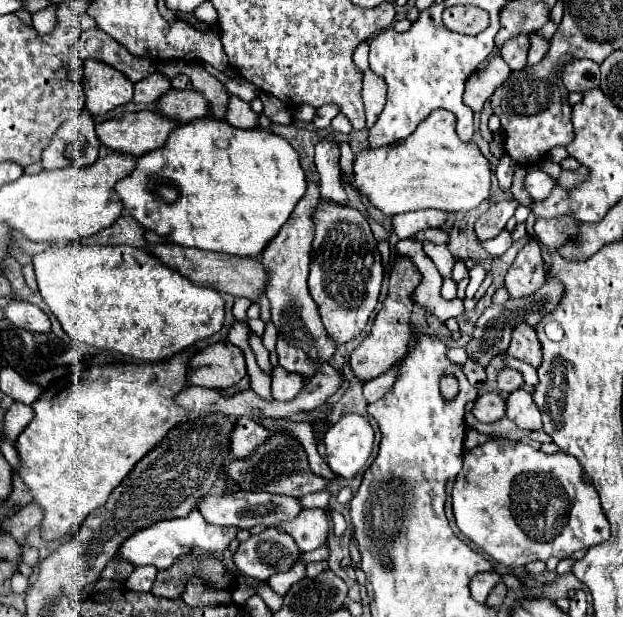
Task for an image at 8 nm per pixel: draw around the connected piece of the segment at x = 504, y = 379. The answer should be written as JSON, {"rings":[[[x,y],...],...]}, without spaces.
{"rings":[[[502,368],[500,374],[498,374],[498,386],[504,390],[504,392],[514,392],[518,388],[524,386],[524,378],[518,370],[514,368]]]}

